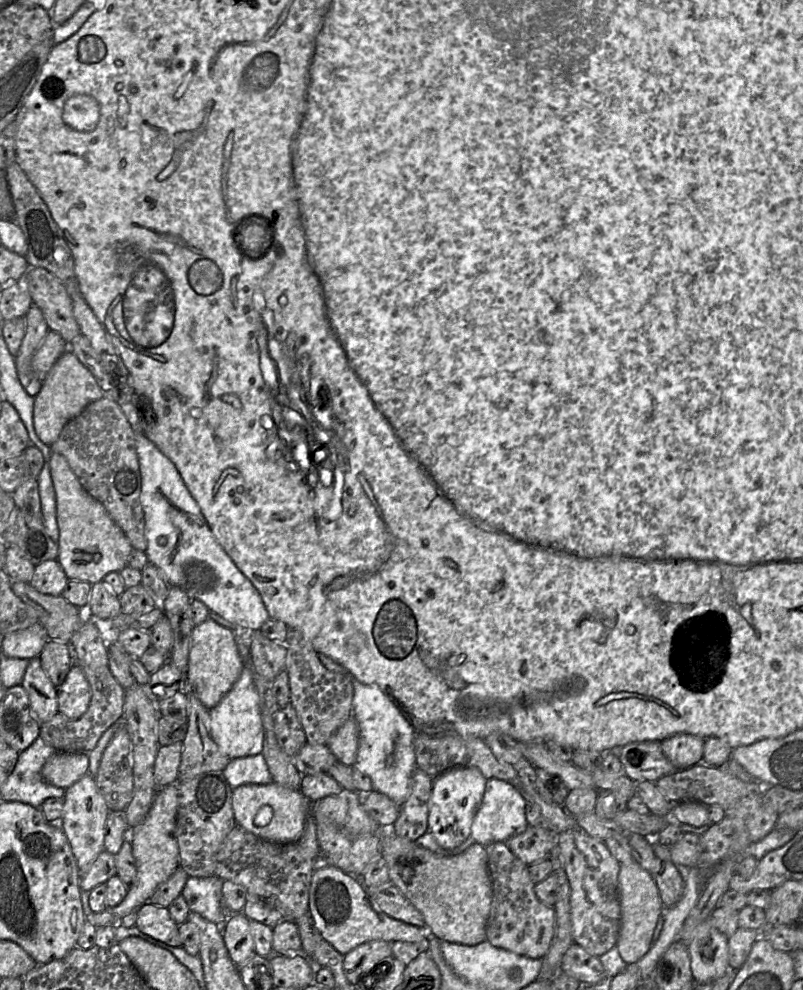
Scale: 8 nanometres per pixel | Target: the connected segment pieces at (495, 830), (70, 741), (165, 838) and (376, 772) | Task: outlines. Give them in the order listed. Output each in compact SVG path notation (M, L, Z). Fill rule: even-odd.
M489 779L485 785L485 791L481 804L474 816L469 837L454 849L444 849L440 847L433 835L426 832L414 841L417 845L442 856L453 856L462 853L474 844L487 846L494 842L506 842L511 837L524 832L528 823L525 816L526 801L518 790L503 780Z
M80 665L91 686L92 696L87 711L78 719L70 719L58 712L40 725L40 737L57 752L89 753L99 739L124 714L125 689L118 683L109 666L91 669Z
M170 784L159 788L145 819L139 825L130 829L129 839L137 865L136 879L132 886L128 888L127 895L120 904L99 913L92 912L86 917L96 928L106 925L116 926L125 915L136 911L141 905L149 902L155 890L167 881L180 866L179 848L175 837L178 796L178 784Z
M318 653L318 656L329 671L346 676L353 685L352 716L358 723L359 743L352 768L367 775L372 782L373 790L387 795L401 809L409 794L410 779L416 769L414 728L395 703L376 685L363 684L329 656L321 653Z

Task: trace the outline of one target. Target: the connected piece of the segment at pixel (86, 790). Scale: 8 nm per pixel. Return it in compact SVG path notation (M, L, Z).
M87 773L65 789L64 814L60 826L66 834L81 875L86 873L97 856L105 850L105 825L110 810L97 789L95 779Z

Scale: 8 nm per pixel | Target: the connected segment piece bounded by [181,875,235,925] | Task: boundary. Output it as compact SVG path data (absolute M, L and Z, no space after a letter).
M215 875L206 878L189 877L181 895L185 898L192 912L200 914L208 921L217 925L223 925L230 915L235 914L229 913L224 907L223 882L224 880Z

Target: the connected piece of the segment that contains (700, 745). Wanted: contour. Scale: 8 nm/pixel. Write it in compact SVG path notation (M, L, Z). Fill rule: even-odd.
M678 733L660 742L665 757L677 770L685 770L703 761L704 742L707 738Z

